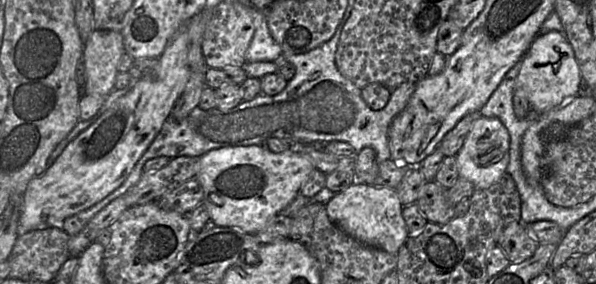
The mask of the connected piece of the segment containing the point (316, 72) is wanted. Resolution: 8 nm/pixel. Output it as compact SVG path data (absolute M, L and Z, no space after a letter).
M336 29L333 37L303 53L284 53L295 67L295 75L277 95L261 92L254 99L242 101L231 109L204 110L195 107L184 119L167 119L148 149L137 161L127 179L104 199L63 221L63 229L70 236L78 234L87 223L117 197L123 196L144 174L144 164L155 157L201 157L212 149L233 146L261 145L269 138L284 139L292 145L323 145L330 141L347 142L359 153L363 148L375 150L378 165L391 158L388 130L393 119L407 106L417 83L403 83L392 90L387 105L381 110L371 109L362 98L361 89L344 77L335 62L343 29Z

